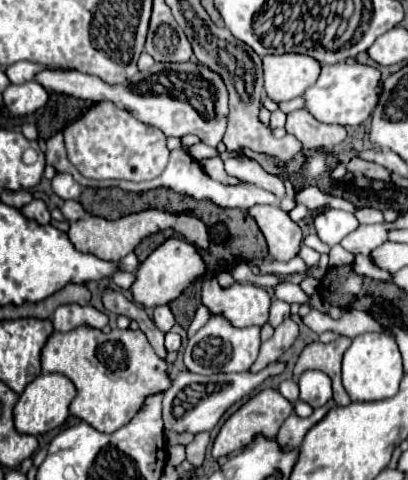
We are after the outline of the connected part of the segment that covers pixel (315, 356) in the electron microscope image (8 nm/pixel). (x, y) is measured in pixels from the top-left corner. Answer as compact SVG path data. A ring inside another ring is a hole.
M339 337L333 343L321 343L321 341L307 343L305 349L299 355L297 365L295 365L293 379L297 381L297 377L307 369L319 369L319 371L327 373L333 381L333 401L335 401L335 405L339 405L339 407L351 405L351 399L341 385L341 359L343 359L343 353L349 347L349 343L351 343L349 337Z

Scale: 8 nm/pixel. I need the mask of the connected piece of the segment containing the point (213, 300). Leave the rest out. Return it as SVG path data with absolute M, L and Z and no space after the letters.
M205 279L205 283L203 283L203 305L207 305L213 315L223 313L235 327L251 327L251 325L261 327L269 321L271 297L263 287L253 285L253 283L235 283L229 289L221 289L217 279Z

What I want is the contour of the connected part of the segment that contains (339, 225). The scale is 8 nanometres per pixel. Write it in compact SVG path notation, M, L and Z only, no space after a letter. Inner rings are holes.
M325 209L321 213L315 213L313 223L319 239L329 247L341 243L343 237L347 237L359 227L357 217L351 211L341 211L341 209Z

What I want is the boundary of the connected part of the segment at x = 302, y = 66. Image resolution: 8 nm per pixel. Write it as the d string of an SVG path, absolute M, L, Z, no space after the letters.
M267 55L263 59L265 91L277 103L291 101L317 81L319 67L321 65L309 55Z

